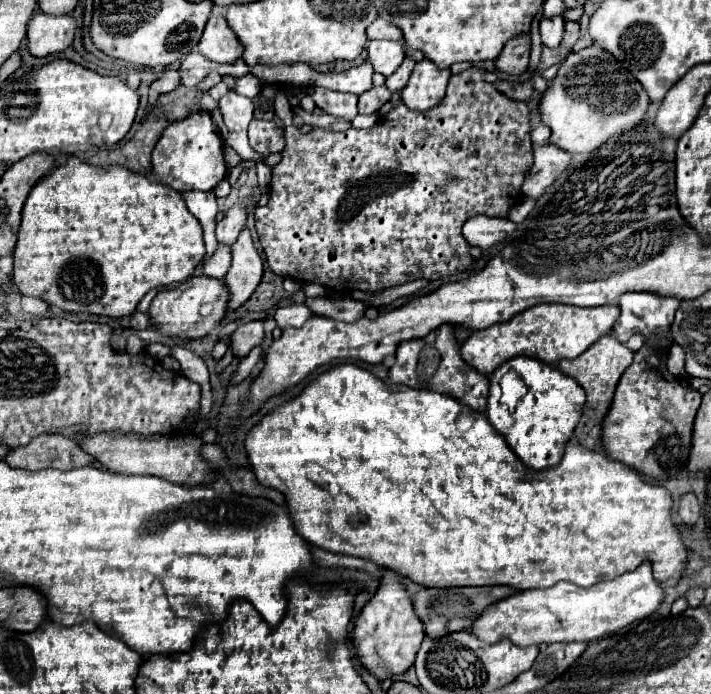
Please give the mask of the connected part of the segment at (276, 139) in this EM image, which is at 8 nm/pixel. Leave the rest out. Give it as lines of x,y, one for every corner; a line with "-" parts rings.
253,120
249,124
249,144
261,156
281,152
285,144
283,128
279,128
273,120

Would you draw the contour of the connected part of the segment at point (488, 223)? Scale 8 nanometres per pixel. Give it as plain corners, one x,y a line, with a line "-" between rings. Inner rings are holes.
473,216
463,226
463,238
477,248
491,248
497,242
505,240
513,234
515,224
507,218
489,218
489,216

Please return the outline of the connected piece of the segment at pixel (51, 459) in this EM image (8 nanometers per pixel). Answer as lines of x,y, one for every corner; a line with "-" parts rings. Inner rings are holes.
41,434
27,446
13,448
5,460
9,466
23,470
41,470
47,466
71,470
93,462
93,458
89,458
83,450
77,450
77,444
73,440
57,434

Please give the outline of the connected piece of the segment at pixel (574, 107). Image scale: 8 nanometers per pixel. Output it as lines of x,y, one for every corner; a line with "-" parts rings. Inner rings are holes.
591,44
579,52
571,52
561,62
557,76
549,82
547,90
539,100
539,114
541,114
541,124
545,124
551,130
549,144
555,144
557,148
563,148
569,154
577,154
577,152
595,152
601,144
605,144
605,140
617,136
617,132
625,132
637,126
637,122
641,122
641,118
645,116
647,106
649,106
649,96
643,90
643,86
635,80
635,76
627,68
623,68
611,52
607,52
599,44

